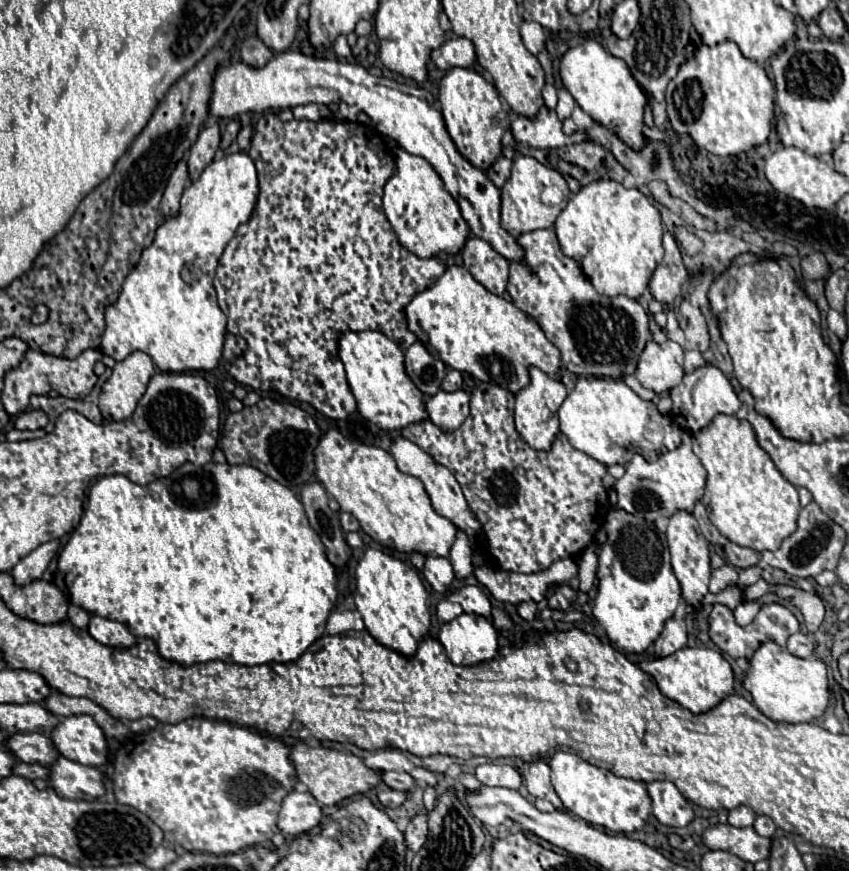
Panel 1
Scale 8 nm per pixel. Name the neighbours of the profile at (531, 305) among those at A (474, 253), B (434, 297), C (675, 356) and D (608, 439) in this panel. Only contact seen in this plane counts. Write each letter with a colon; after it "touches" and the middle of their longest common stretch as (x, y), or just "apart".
A: touches (507, 278)
B: touches (540, 328)
C: touches (640, 355)
D: touches (599, 377)

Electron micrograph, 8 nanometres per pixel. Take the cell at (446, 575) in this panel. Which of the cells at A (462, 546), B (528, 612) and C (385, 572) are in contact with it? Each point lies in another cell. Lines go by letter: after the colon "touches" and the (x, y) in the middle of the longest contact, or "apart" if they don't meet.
A: touches (452, 569)
B: apart
C: touches (422, 576)

